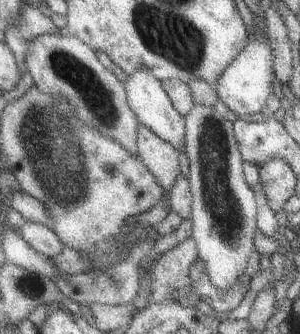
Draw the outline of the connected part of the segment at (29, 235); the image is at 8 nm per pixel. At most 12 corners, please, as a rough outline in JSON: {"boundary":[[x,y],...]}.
{"boundary":[[25,220],[22,236],[48,258],[66,248],[52,227]]}

